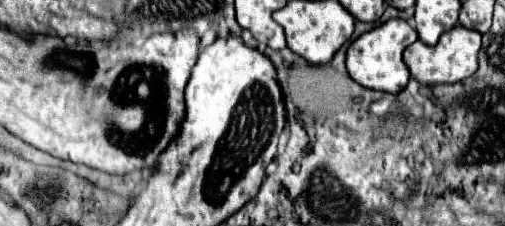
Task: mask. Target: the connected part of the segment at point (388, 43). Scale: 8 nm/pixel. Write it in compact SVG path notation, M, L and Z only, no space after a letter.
M389 19L387 23L363 33L347 49L349 75L367 89L399 93L409 81L409 69L403 63L403 51L417 41L417 31L405 19Z

